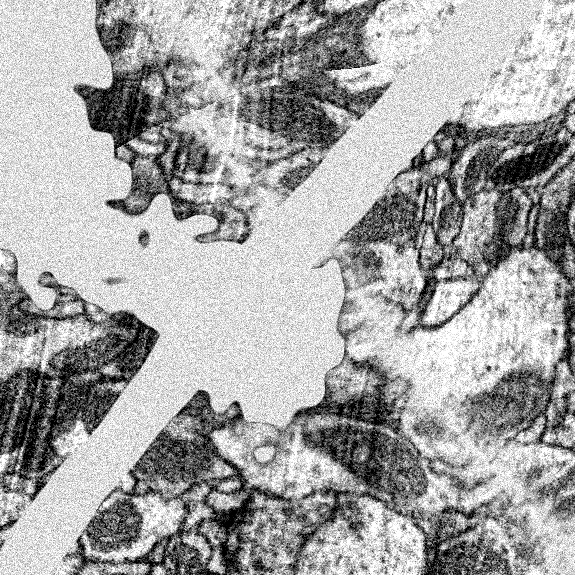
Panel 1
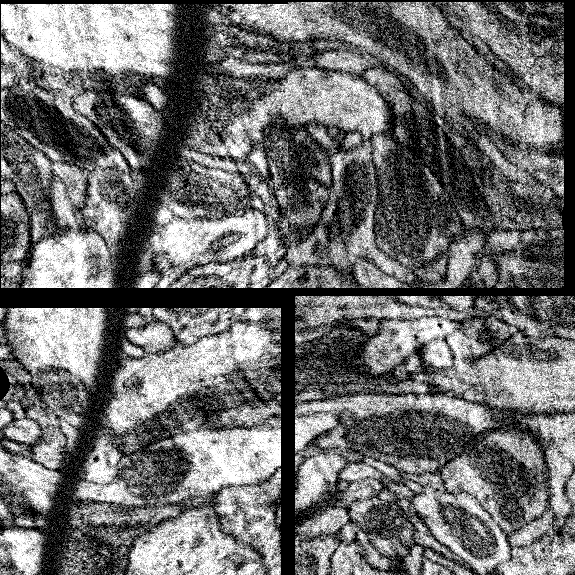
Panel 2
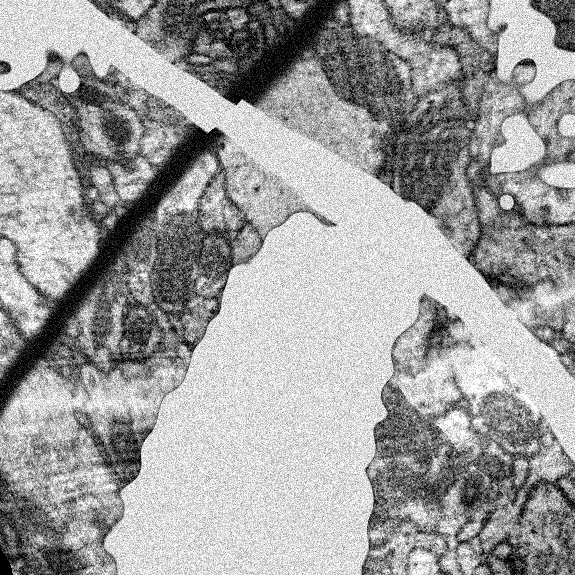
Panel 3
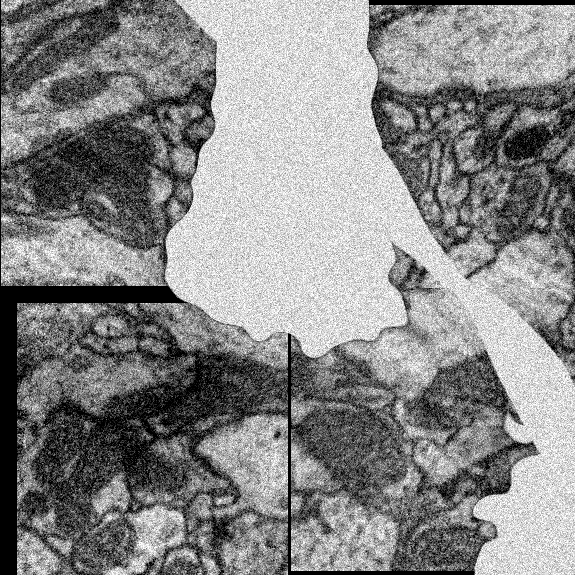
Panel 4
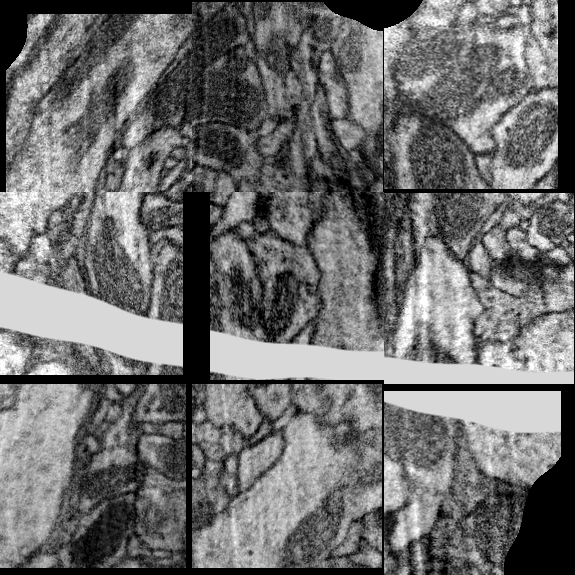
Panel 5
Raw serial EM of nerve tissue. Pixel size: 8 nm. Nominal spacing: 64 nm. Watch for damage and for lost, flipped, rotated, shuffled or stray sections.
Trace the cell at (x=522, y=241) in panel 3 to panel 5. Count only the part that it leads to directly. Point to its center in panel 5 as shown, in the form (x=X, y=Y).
(x=507, y=313)

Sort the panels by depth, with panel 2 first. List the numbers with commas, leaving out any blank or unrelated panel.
2, 5, 1, 4, 3

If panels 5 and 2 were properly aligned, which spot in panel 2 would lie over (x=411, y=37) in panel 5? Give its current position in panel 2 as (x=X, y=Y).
(x=539, y=420)

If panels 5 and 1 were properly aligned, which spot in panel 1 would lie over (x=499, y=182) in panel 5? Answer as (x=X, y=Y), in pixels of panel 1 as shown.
(x=153, y=512)

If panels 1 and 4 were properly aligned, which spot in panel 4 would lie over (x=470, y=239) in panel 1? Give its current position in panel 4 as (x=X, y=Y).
(x=478, y=212)

